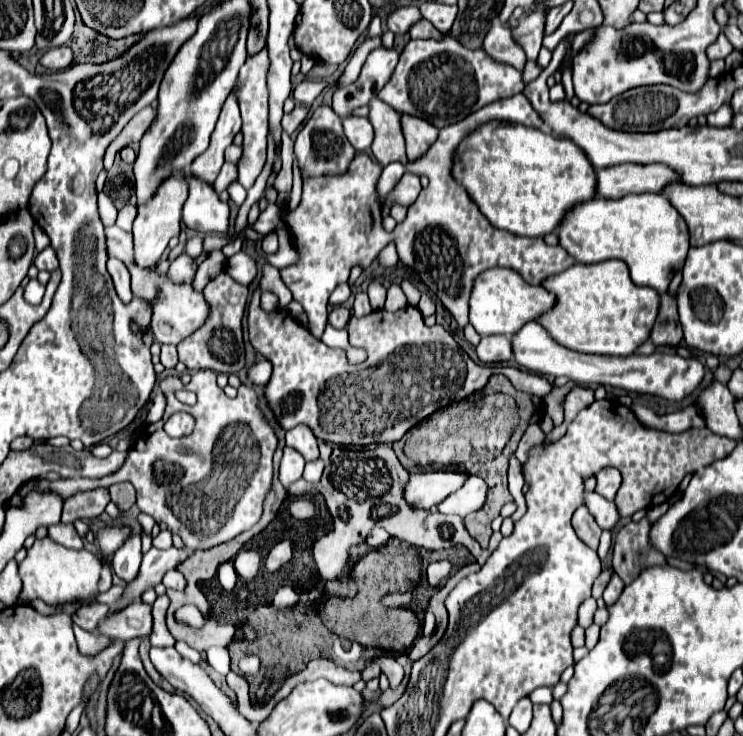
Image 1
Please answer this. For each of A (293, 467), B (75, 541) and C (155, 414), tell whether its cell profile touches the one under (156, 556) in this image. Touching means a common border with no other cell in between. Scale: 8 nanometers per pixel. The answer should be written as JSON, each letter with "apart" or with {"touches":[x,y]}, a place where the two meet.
{"A":"apart","B":"apart","C":"apart"}

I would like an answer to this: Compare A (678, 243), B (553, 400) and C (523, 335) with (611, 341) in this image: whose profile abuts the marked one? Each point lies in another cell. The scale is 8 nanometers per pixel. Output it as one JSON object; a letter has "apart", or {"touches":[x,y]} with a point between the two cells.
{"A":{"touches":[627,269]},"B":"apart","C":{"touches":[574,349]}}

